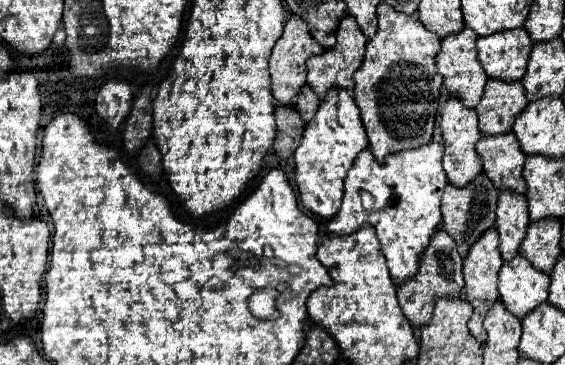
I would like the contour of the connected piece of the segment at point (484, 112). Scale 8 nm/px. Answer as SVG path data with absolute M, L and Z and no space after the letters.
M489 78L485 92L477 104L479 130L483 134L511 132L517 114L527 106L527 96L523 92L521 80L495 80Z

